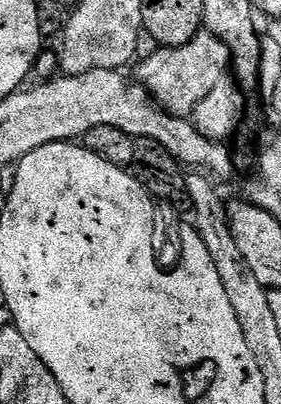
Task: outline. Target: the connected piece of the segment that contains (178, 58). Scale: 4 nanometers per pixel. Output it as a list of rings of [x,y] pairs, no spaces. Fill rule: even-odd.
[[[201,32],[195,34],[184,46],[156,48],[156,51],[137,68],[134,78],[141,86],[147,88],[149,96],[167,114],[188,118],[198,108],[198,104],[210,95],[214,86],[226,78],[229,70],[230,59],[226,44],[222,44],[218,36]]]

